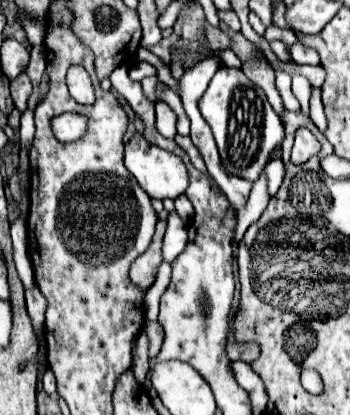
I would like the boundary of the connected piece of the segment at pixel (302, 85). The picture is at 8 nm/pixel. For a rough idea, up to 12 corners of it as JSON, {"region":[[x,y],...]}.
{"region":[[292,74],[292,92],[310,118],[310,82]]}

